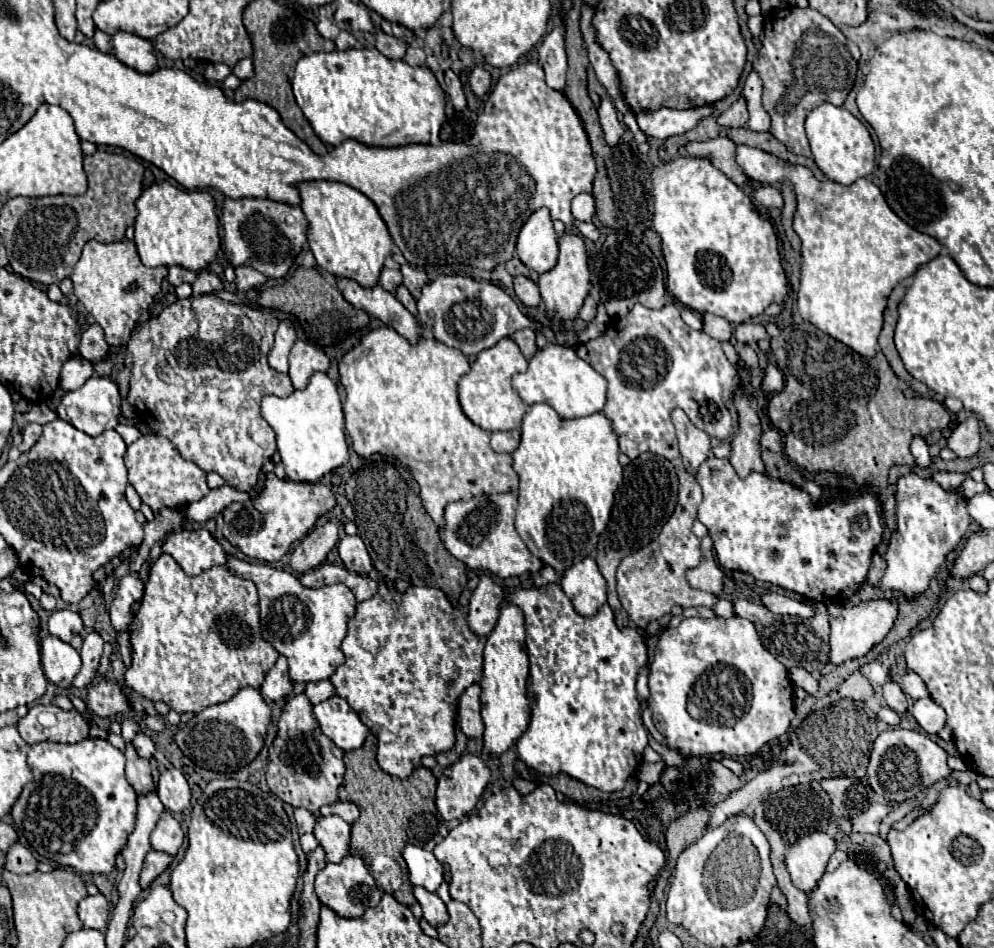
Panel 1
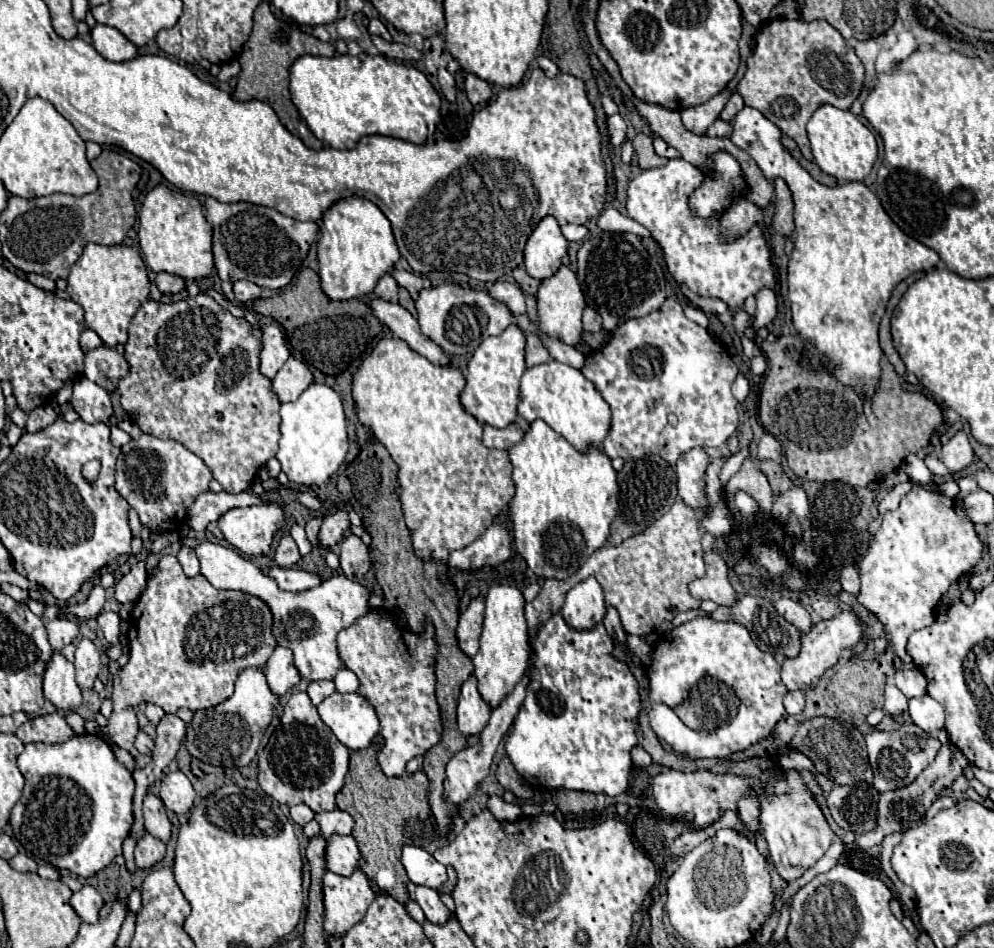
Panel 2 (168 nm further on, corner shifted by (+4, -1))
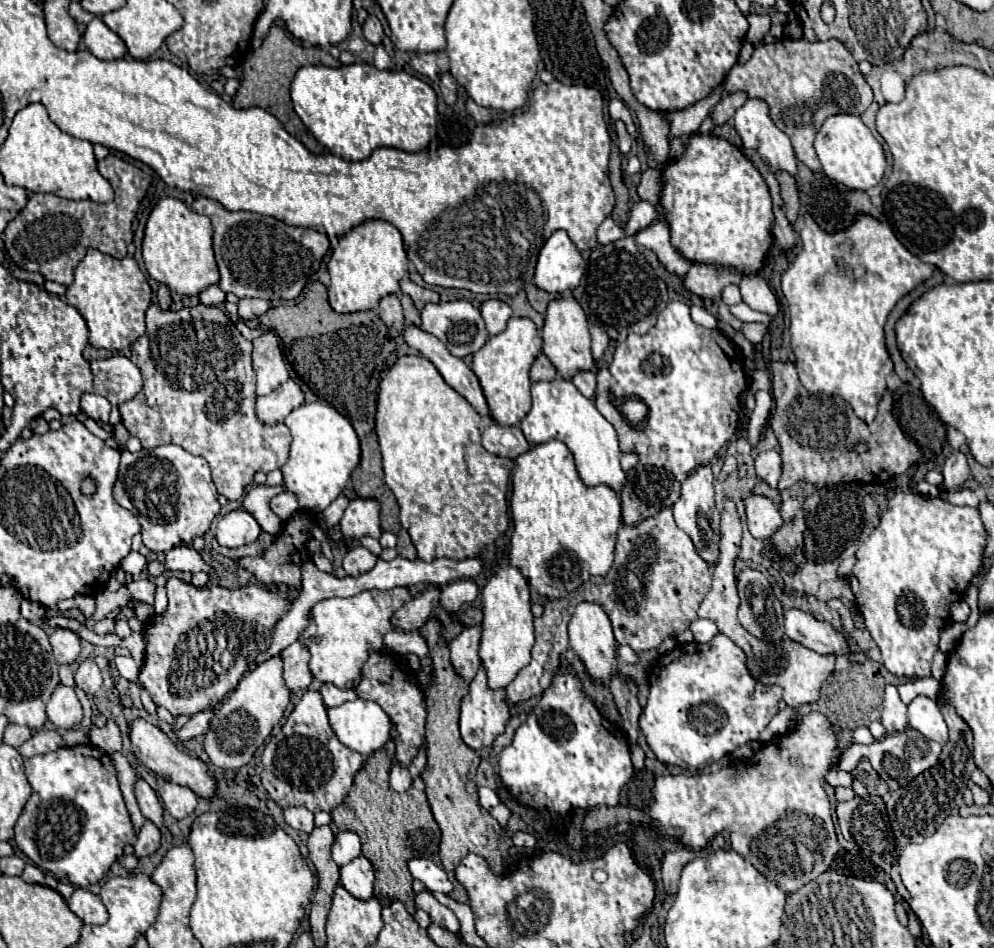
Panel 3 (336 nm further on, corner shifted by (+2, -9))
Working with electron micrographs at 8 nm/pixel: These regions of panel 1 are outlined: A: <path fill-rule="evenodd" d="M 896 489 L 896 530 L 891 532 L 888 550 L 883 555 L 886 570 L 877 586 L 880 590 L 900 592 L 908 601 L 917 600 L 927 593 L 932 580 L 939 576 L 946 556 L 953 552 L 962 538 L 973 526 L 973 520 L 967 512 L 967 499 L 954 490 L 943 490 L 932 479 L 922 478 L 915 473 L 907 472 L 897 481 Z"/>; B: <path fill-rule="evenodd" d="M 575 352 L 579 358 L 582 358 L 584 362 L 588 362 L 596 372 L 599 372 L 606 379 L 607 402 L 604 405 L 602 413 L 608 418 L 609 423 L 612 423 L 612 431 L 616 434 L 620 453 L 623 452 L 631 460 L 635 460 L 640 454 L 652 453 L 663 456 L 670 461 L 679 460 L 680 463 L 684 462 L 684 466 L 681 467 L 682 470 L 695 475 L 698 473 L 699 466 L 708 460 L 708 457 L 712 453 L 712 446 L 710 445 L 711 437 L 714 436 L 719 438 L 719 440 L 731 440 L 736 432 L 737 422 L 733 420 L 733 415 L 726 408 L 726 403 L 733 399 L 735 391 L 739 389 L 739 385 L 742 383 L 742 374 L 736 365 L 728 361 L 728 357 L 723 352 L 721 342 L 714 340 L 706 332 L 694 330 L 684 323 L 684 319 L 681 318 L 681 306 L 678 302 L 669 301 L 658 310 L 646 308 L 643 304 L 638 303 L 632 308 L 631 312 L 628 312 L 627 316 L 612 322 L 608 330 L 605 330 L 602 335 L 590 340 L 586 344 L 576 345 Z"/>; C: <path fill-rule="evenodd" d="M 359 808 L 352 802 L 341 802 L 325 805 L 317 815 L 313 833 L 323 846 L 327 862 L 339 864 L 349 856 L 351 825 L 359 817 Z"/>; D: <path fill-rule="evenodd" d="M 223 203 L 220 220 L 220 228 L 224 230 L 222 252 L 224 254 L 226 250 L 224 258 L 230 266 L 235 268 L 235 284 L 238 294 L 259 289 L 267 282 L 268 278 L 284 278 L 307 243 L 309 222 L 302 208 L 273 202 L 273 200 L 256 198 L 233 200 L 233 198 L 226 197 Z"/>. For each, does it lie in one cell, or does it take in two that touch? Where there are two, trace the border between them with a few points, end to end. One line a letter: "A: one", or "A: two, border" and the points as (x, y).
A: one
B: two, border (710, 437), (697, 427), (677, 406), (670, 413), (670, 418), (674, 426), (679, 460)
C: two, border (319, 815), (336, 814), (350, 825)
D: two, border (235, 268), (240, 265), (248, 265), (260, 271), (267, 278)

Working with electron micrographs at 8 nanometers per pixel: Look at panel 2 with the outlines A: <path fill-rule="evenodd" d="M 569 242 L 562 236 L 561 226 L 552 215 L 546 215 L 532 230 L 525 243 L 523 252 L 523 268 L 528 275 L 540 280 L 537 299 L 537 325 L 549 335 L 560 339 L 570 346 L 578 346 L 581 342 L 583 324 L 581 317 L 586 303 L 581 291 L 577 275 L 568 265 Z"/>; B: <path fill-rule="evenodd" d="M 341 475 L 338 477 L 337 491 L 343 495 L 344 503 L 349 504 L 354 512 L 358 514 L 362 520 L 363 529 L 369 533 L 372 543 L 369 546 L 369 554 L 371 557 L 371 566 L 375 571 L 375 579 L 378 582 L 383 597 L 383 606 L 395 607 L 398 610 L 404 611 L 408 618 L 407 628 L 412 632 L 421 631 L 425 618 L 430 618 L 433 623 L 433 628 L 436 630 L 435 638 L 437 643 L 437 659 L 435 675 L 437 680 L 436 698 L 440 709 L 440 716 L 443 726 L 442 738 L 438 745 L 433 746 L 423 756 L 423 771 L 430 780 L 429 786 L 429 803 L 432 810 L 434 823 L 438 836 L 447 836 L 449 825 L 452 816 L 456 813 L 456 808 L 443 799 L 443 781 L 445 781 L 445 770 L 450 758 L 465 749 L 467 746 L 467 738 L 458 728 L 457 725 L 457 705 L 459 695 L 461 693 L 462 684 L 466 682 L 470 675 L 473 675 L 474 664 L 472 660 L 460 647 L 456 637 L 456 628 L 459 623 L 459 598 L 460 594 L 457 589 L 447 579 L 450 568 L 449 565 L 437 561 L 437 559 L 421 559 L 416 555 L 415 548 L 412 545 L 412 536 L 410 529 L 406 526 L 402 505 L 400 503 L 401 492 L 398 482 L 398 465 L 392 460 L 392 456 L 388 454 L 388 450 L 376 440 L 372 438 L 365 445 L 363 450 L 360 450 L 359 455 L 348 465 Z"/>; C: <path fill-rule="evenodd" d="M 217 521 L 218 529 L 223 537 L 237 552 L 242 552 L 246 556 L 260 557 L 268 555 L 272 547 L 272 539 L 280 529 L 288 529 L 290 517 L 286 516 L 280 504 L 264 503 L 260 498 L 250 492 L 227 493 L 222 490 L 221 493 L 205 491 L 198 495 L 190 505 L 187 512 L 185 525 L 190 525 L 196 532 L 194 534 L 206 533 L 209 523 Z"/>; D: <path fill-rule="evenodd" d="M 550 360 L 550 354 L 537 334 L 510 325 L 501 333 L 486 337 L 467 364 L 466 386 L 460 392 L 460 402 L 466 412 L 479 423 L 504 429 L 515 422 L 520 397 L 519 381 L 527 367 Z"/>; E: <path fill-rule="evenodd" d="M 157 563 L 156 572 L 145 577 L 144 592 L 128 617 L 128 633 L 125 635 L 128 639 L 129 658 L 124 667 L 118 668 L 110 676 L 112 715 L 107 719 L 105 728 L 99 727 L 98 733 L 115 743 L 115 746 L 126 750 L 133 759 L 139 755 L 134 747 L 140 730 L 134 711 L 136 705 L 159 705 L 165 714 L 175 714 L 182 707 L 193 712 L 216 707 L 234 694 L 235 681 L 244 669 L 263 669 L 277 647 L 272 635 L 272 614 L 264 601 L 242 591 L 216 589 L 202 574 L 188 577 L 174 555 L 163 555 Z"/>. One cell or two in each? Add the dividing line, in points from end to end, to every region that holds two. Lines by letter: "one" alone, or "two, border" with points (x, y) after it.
A: two, border (567, 263), (563, 263), (550, 276), (540, 281)
B: one
C: two, border (262, 502), (229, 508), (216, 520)
D: two, border (525, 332), (524, 362), (527, 366)
E: one

